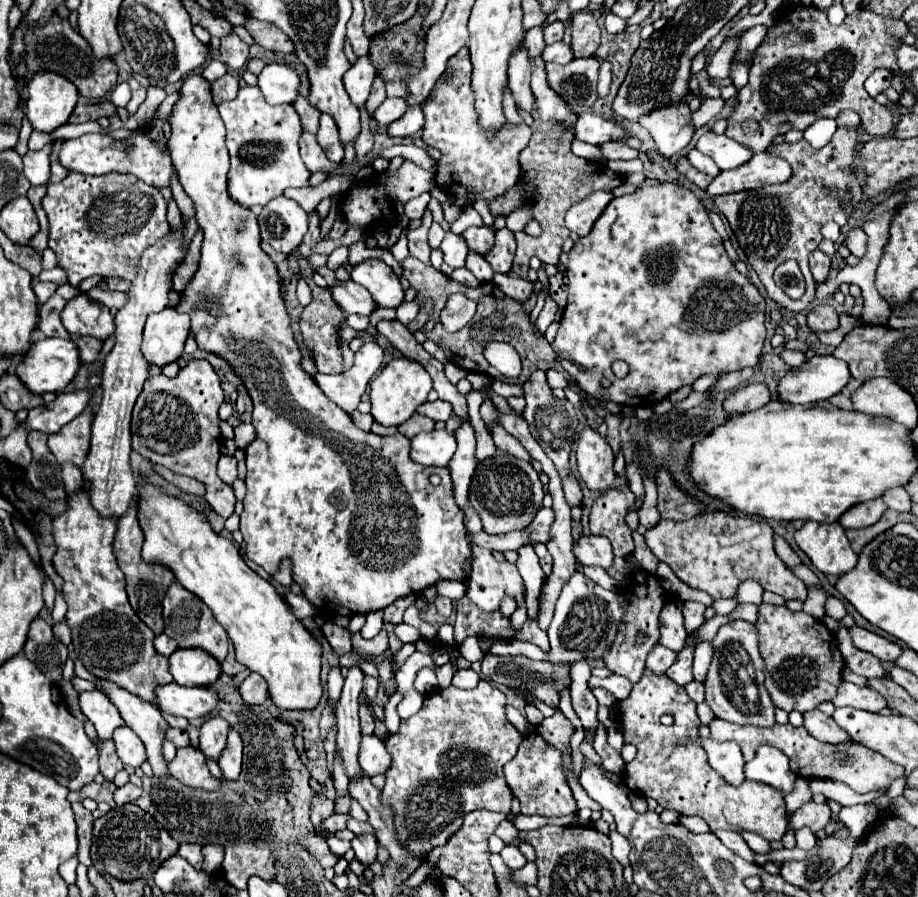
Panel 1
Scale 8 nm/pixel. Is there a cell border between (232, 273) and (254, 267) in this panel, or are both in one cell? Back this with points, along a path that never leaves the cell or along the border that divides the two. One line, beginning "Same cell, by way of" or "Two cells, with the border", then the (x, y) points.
Same cell, by way of (244, 274)

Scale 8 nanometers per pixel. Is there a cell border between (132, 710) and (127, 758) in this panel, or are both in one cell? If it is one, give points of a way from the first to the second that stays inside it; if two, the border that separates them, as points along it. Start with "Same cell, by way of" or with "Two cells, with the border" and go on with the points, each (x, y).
Two cells, with the border (126, 726), (130, 727), (139, 736), (139, 739), (141, 739), (142, 744), (145, 746), (146, 749), (147, 760)

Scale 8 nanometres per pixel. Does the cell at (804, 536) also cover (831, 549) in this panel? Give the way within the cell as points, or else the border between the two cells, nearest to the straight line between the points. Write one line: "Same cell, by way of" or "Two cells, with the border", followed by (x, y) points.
Same cell, by way of (818, 549)

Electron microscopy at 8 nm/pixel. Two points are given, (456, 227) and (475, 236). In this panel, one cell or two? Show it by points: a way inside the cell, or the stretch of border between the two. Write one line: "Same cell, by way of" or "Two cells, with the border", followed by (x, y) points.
Two cells, with the border (462, 236), (463, 233), (467, 229), (469, 229), (469, 227), (482, 227), (483, 225), (485, 225)

